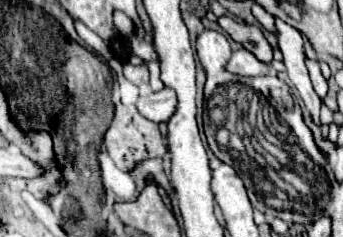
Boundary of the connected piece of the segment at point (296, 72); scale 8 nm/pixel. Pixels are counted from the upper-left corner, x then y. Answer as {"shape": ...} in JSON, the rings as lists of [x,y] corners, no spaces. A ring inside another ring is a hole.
{"shape":[[[279,18],[275,20],[275,26],[277,26],[279,48],[283,52],[283,62],[287,66],[287,76],[289,76],[291,84],[295,86],[301,104],[309,110],[311,120],[319,126],[321,124],[319,122],[319,106],[321,106],[321,100],[315,94],[315,90],[311,86],[311,80],[309,80],[309,74],[307,74],[307,68],[305,68],[305,52],[303,52],[305,40],[303,40],[301,32],[297,32],[291,26],[287,26]]]}

